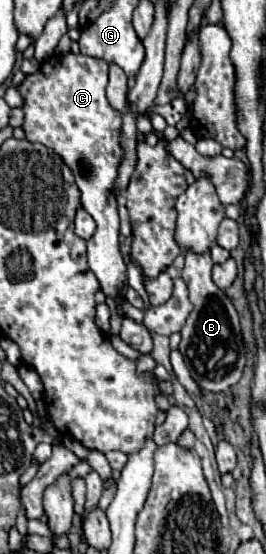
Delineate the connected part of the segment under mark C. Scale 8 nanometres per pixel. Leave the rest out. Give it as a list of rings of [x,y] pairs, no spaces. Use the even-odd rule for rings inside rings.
[[[73,55],[47,59],[41,63],[41,69],[33,75],[27,75],[25,81],[17,87],[23,97],[23,131],[29,141],[43,143],[51,147],[63,161],[73,169],[75,183],[81,191],[83,209],[95,219],[97,231],[87,241],[89,267],[101,283],[105,295],[117,301],[121,315],[131,317],[133,321],[143,321],[143,311],[129,305],[125,299],[119,299],[119,289],[125,285],[125,261],[119,253],[119,215],[117,199],[113,195],[113,183],[117,179],[117,163],[121,161],[121,113],[111,109],[105,97],[109,77],[109,63],[103,59]]]

